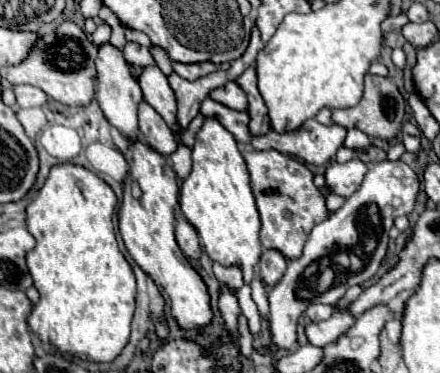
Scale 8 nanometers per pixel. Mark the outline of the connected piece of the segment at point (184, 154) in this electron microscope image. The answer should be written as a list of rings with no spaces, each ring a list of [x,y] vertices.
[[[178,143],[178,149],[176,149],[176,153],[172,153],[172,155],[170,155],[170,163],[172,163],[172,167],[174,167],[176,175],[178,175],[180,179],[186,179],[186,177],[190,175],[190,169],[192,169],[190,149]]]

